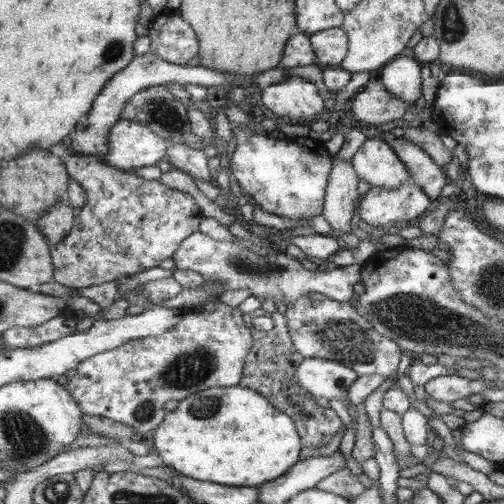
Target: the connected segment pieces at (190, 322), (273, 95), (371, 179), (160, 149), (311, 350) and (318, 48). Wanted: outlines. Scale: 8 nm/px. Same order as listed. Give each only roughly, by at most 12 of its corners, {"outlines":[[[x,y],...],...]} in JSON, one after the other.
{"outlines":[[[225,287],[168,333],[83,361],[82,412],[148,439],[167,402],[239,386],[254,344]],[[287,77],[264,87],[274,114],[307,125],[325,110],[309,80]],[[379,136],[353,157],[359,178],[395,189],[411,180],[405,162]],[[121,119],[109,133],[107,163],[155,166],[169,141],[151,126]],[[347,302],[284,313],[297,350],[395,377],[402,347]],[[343,27],[310,35],[319,63],[340,67],[349,53]]]}

